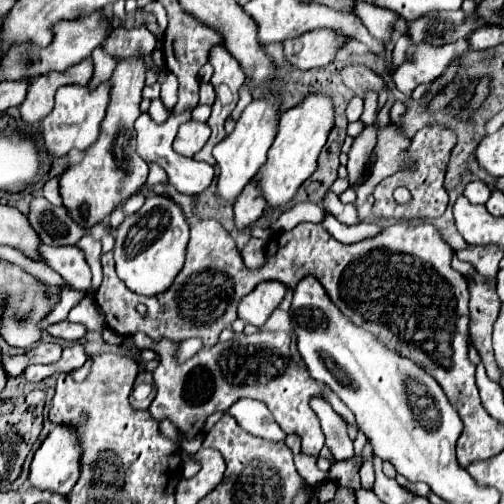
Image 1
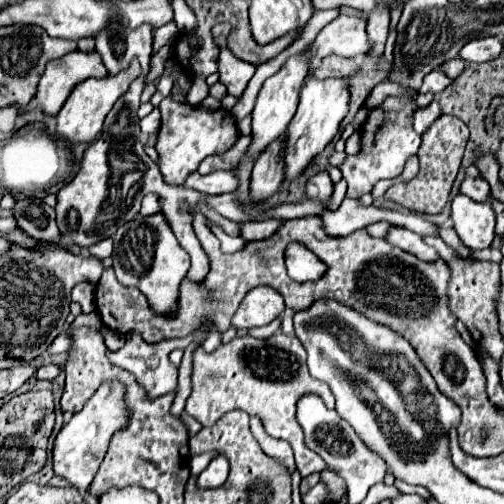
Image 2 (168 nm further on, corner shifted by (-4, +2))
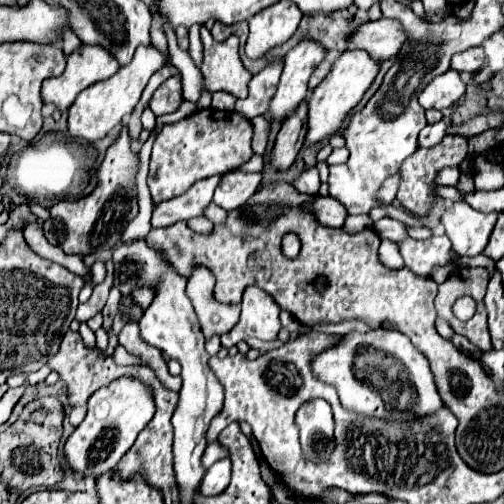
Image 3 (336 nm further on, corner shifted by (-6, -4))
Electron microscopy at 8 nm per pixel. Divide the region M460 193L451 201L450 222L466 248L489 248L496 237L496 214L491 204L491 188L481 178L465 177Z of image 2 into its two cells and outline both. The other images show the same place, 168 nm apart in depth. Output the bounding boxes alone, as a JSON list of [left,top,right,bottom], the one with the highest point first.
[[459,175,492,202],[450,193,496,248]]

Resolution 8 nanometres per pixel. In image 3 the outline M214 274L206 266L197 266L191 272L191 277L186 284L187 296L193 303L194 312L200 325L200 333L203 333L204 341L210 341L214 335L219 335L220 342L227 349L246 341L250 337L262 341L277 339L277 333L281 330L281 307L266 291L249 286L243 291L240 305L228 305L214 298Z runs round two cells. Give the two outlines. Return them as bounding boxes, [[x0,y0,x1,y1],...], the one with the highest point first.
[[186,266,240,341],[219,286,282,349]]

